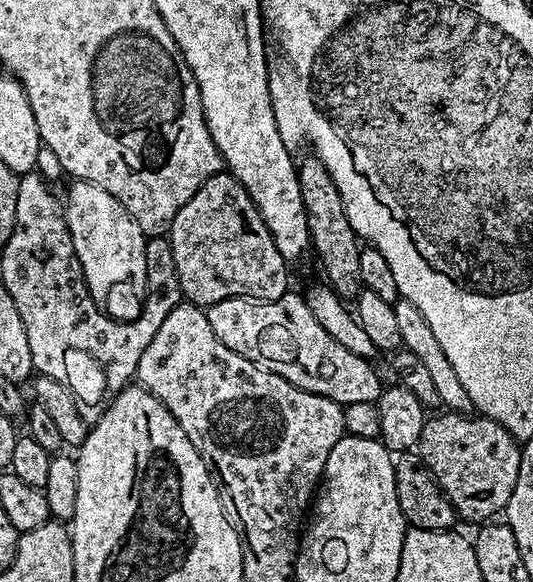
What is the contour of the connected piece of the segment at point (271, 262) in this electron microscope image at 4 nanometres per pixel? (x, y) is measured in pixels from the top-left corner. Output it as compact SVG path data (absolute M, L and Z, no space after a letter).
M222 172L211 176L179 208L175 220L169 226L167 235L171 244L171 252L175 256L175 268L179 272L179 284L184 301L194 306L208 308L219 300L228 298L251 298L263 302L274 302L290 289L289 274L285 271L287 261L275 248L275 240L263 220L263 216L255 208L251 196L233 179L232 174Z

